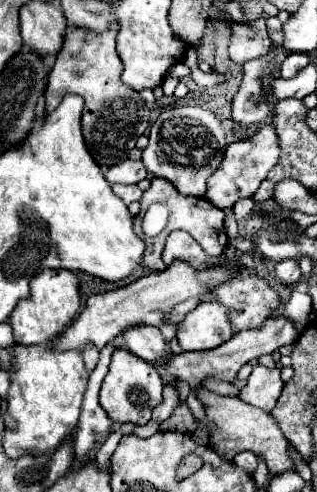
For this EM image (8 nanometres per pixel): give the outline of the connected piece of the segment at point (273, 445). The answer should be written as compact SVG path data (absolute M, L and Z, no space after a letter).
M199 385L195 389L195 395L197 399L203 403L203 409L205 409L205 423L209 427L209 433L211 433L211 447L225 459L225 461L233 461L233 457L239 453L239 451L253 451L255 455L263 455L265 461L267 461L267 467L269 471L275 475L275 473L283 473L283 471L293 471L293 461L289 457L289 451L287 451L287 439L283 437L279 425L275 423L275 419L271 417L271 413L263 411L263 409L257 409L257 407L251 407L249 403L237 399L237 397L223 397L223 395L217 395L209 389L205 389L203 385Z

